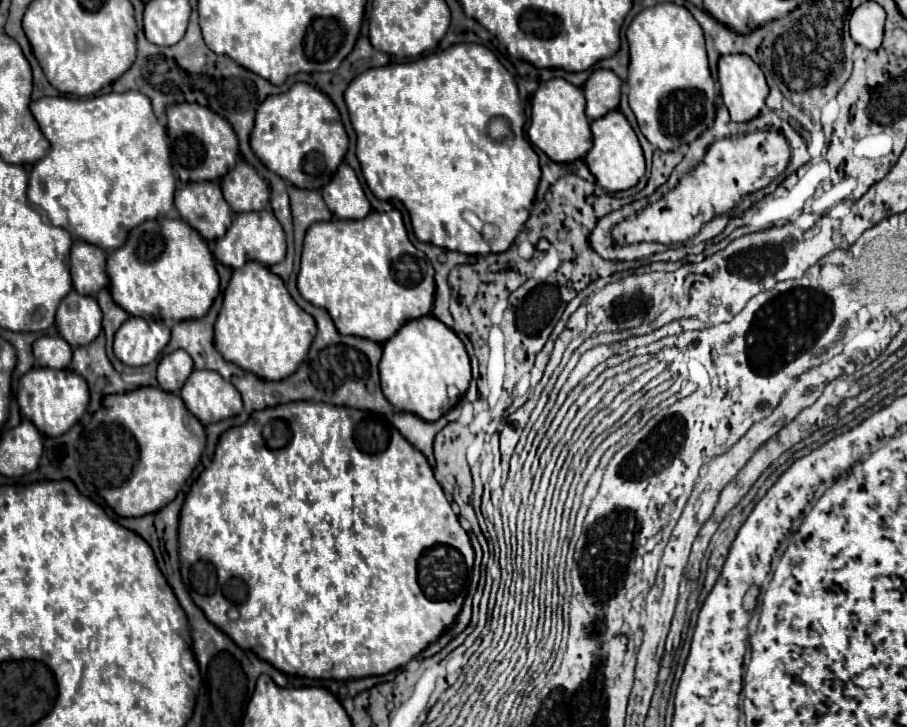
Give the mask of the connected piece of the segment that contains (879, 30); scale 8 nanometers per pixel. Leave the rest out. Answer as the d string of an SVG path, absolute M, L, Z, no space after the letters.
M861 3L857 11L853 11L849 29L851 37L857 45L867 49L877 49L883 41L883 27L885 27L885 9L879 3Z

